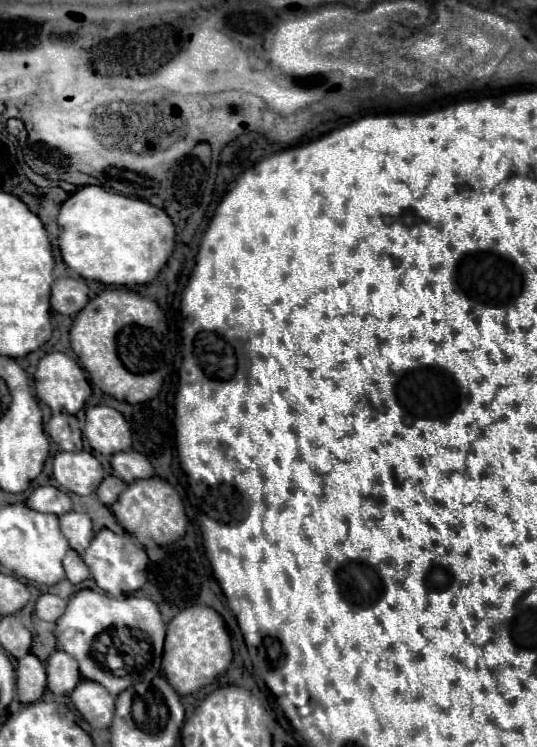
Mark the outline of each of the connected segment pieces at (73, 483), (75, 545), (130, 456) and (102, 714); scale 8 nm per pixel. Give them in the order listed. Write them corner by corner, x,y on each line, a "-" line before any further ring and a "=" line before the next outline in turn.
59,452
53,460
53,476
65,490
87,496
101,484
103,466
89,452
=
67,512
63,516
59,516
61,522
61,532
63,536
69,540
69,546
73,550
77,550
79,554
89,546
91,538
93,538
93,526
91,526
91,518
83,512
=
135,450
113,454
111,466
113,466
113,474
123,478
125,482
133,482
133,480
139,480
139,478
151,478
153,476
151,462
=
81,680
71,694
73,706
93,728
109,728
115,714
115,698
97,682

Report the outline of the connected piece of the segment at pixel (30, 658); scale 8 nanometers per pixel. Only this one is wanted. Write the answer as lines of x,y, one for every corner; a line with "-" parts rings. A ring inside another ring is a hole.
27,654
17,664
17,696
19,702
29,704
41,700
45,692
45,668
41,660
33,654

